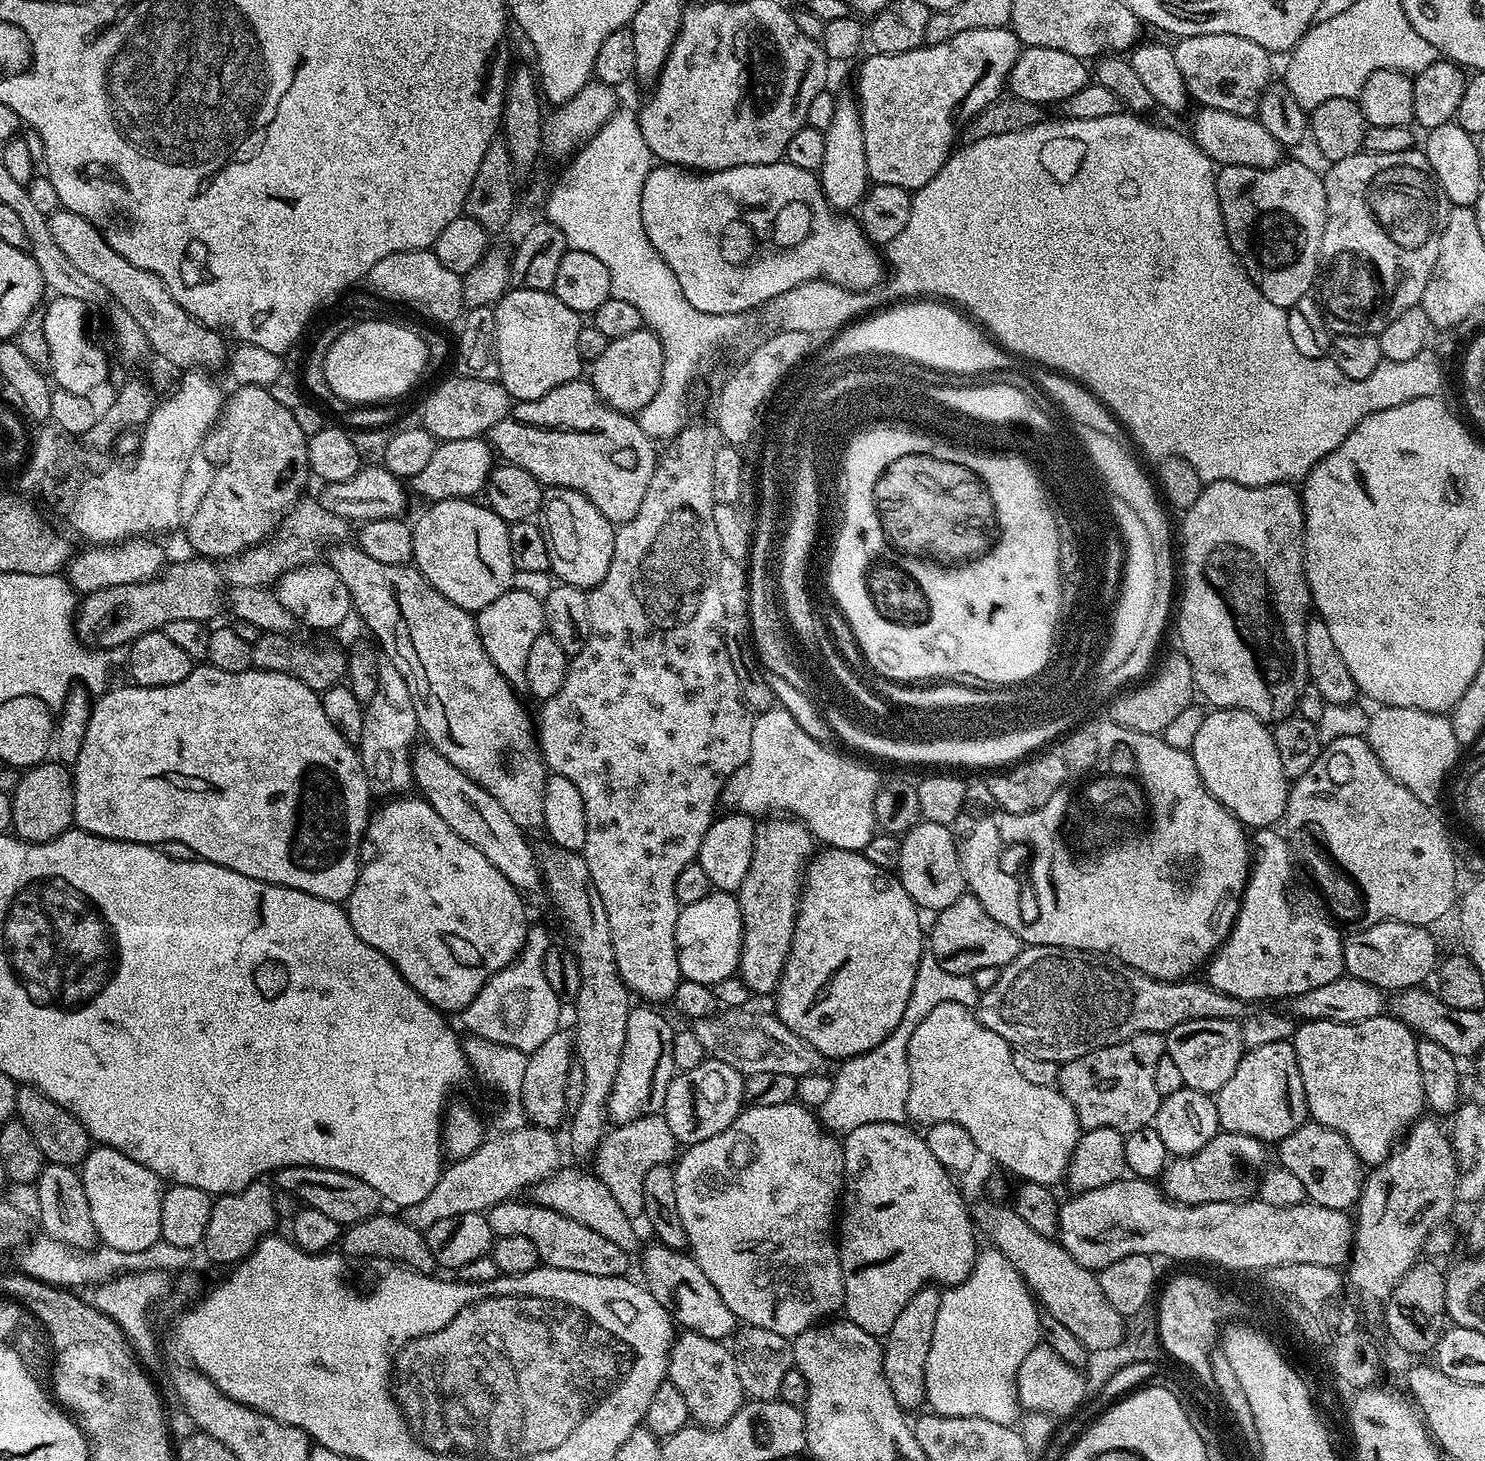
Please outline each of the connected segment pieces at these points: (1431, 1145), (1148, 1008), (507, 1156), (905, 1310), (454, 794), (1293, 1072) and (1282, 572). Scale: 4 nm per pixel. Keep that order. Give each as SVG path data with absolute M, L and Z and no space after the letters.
M1421 1118L1408 1129L1403 1137L1402 1143L1393 1151L1392 1155L1386 1157L1380 1164L1375 1165L1367 1173L1364 1181L1364 1189L1360 1192L1360 1200L1354 1209L1354 1231L1352 1234L1352 1250L1349 1253L1349 1259L1346 1266L1346 1276L1350 1278L1351 1284L1356 1288L1357 1292L1366 1300L1372 1300L1377 1304L1383 1303L1388 1299L1389 1294L1393 1292L1394 1286L1398 1284L1402 1276L1406 1274L1406 1270L1413 1267L1417 1261L1421 1259L1424 1252L1424 1244L1428 1240L1428 1236L1435 1228L1441 1227L1445 1223L1444 1220L1452 1212L1452 1203L1458 1200L1458 1169L1456 1167L1456 1155L1452 1149L1452 1142L1449 1133L1436 1120L1427 1120Z
M1034 944L1025 947L1018 954L1018 958L1014 958L1014 962L1010 962L1004 968L1001 968L1001 978L995 983L994 988L979 997L978 1015L982 1026L994 1030L994 1034L998 1034L998 1038L1002 1038L1007 1044L1011 1044L1013 1049L1027 1052L1036 1059L1049 1060L1059 1065L1068 1064L1071 1060L1077 1060L1091 1052L1109 1048L1118 1042L1126 1042L1126 1038L1134 1038L1143 1032L1166 1034L1171 1028L1178 1026L1182 1022L1209 1020L1210 1018L1239 1021L1245 1015L1245 1001L1238 998L1230 998L1230 994L1222 994L1222 990L1214 990L1214 986L1210 986L1203 979L1196 979L1155 980L1152 976L1142 974L1142 970L1134 970L1134 966L1123 964L1121 960L1116 960L1113 956L1104 956L1101 952L1080 952L1076 948L1059 948L1058 946Z
M525 1126L513 1132L501 1132L485 1139L474 1154L461 1160L452 1160L441 1171L438 1182L422 1202L406 1206L402 1218L418 1231L427 1233L434 1222L442 1218L454 1218L454 1214L487 1213L498 1202L519 1197L520 1191L531 1189L561 1167L560 1148L547 1128Z
M925 1286L917 1290L914 1298L902 1306L902 1314L894 1318L887 1336L883 1337L884 1373L894 1402L905 1410L923 1405L926 1400L926 1358L930 1354L930 1342L934 1342L934 1322L938 1318L941 1289L936 1286Z
M431 746L417 747L412 757L412 778L415 787L421 788L423 799L436 811L438 818L454 830L474 850L482 850L490 862L512 883L521 894L541 891L542 873L537 853L532 853L529 838L514 819L503 810L500 801L467 777Z
M1286 1040L1247 1049L1238 1062L1238 1070L1230 1074L1226 1086L1216 1091L1214 1099L1223 1131L1246 1134L1265 1142L1279 1142L1309 1119L1298 1058L1291 1043Z
M1213 480L1205 483L1203 490L1198 494L1198 502L1194 502L1194 506L1190 506L1183 513L1184 516L1184 593L1179 593L1178 606L1180 602L1180 644L1179 651L1184 653L1184 657L1190 662L1190 670L1194 674L1194 682L1196 683L1196 692L1204 695L1206 699L1212 703L1213 709L1217 708L1237 708L1238 710L1246 710L1250 714L1254 714L1260 720L1265 722L1275 722L1284 720L1288 716L1293 715L1297 711L1300 695L1304 693L1304 688L1310 683L1308 679L1308 663L1306 662L1306 634L1308 633L1308 622L1310 613L1313 611L1312 595L1308 589L1306 582L1306 574L1304 573L1304 502L1299 491L1295 492L1292 484L1271 484L1270 486L1262 486L1255 488L1254 486L1238 486L1238 482L1226 482L1225 480Z

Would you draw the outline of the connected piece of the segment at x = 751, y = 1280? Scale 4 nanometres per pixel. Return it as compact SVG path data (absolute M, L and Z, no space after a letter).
M791 1102L784 1105L745 1107L736 1121L726 1126L726 1130L722 1130L722 1134L714 1134L714 1138L706 1138L706 1142L698 1142L685 1147L675 1165L675 1170L678 1214L686 1230L691 1255L706 1277L710 1278L723 1301L733 1311L737 1321L794 1338L798 1333L805 1332L807 1328L821 1323L826 1317L839 1313L843 1309L844 1298L843 1295L838 1294L838 1286L843 1285L844 1282L842 1266L839 1262L834 1262L839 1259L839 1245L834 1227L836 1222L834 1208L836 1206L837 1209L838 1197L843 1187L843 1143L831 1132L825 1131L817 1117L803 1104Z

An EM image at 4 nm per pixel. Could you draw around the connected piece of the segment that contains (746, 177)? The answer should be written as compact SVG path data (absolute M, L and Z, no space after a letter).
M777 162L774 164L755 164L754 166L734 166L721 172L701 172L699 170L689 170L675 164L661 163L653 167L649 176L642 186L641 196L642 224L646 230L650 242L657 248L658 254L665 259L666 265L674 272L678 278L682 291L686 294L686 299L697 310L702 310L708 314L726 315L734 314L738 311L750 311L759 309L761 306L773 300L780 294L786 294L794 286L802 282L819 280L821 278L829 284L840 284L844 288L853 290L872 290L877 286L880 275L885 275L886 268L882 263L882 256L878 253L877 245L873 244L868 236L862 231L859 223L852 220L851 215L837 214L829 208L828 200L824 197L824 191L820 185L819 175L810 170L798 170L798 166L787 162Z

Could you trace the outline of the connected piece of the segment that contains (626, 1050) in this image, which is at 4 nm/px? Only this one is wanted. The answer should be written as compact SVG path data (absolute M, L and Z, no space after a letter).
M652 1006L633 1007L626 1022L626 1042L622 1046L622 1060L618 1078L608 1095L608 1119L613 1125L634 1122L643 1116L657 1115L666 1102L666 1090L676 1072L674 1066L674 1028Z

